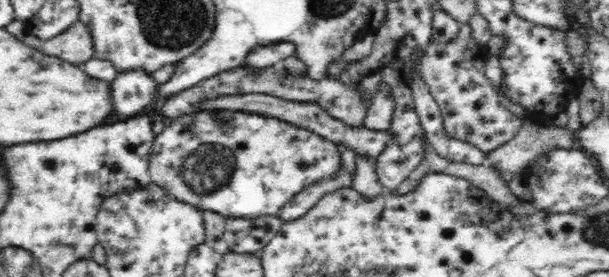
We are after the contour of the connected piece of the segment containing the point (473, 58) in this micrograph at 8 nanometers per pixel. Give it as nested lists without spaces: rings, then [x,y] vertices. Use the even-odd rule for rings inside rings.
[[[469,23],[460,24],[458,32],[457,39],[449,43],[435,40],[429,43],[425,50],[424,58],[420,63],[420,75],[427,83],[431,95],[433,95],[435,102],[439,106],[444,135],[472,144],[475,148],[487,154],[487,152],[495,150],[502,144],[509,142],[514,136],[517,136],[527,117],[519,118],[517,114],[509,112],[505,106],[499,104],[499,96],[497,96],[497,92],[493,91],[493,86],[491,86],[485,74],[485,62],[487,57],[490,56],[487,46],[481,48],[475,44],[475,40],[471,38],[471,26],[469,26]]]

